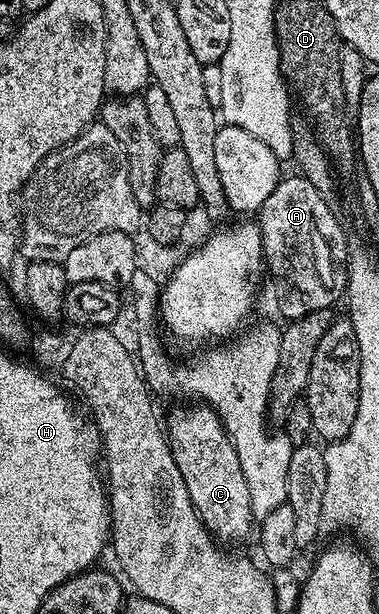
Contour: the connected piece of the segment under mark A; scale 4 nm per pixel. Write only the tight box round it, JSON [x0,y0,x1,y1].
[255,175,351,319]

